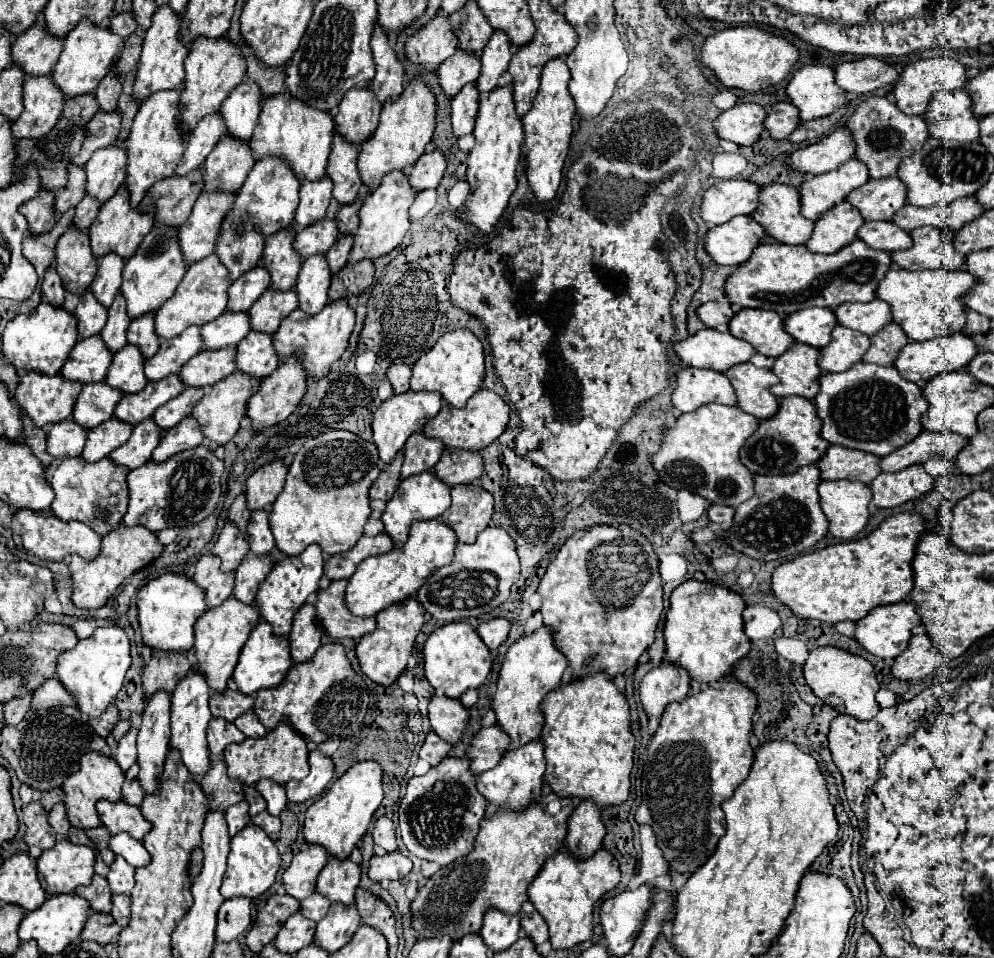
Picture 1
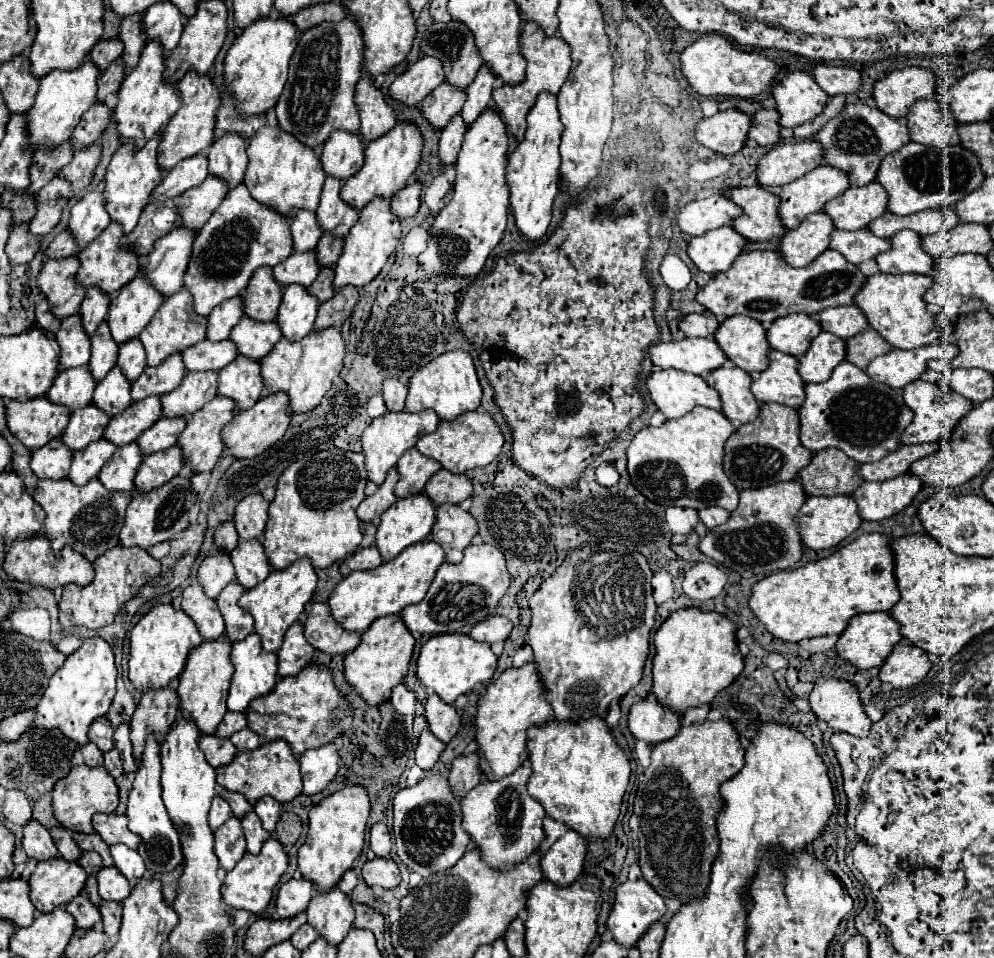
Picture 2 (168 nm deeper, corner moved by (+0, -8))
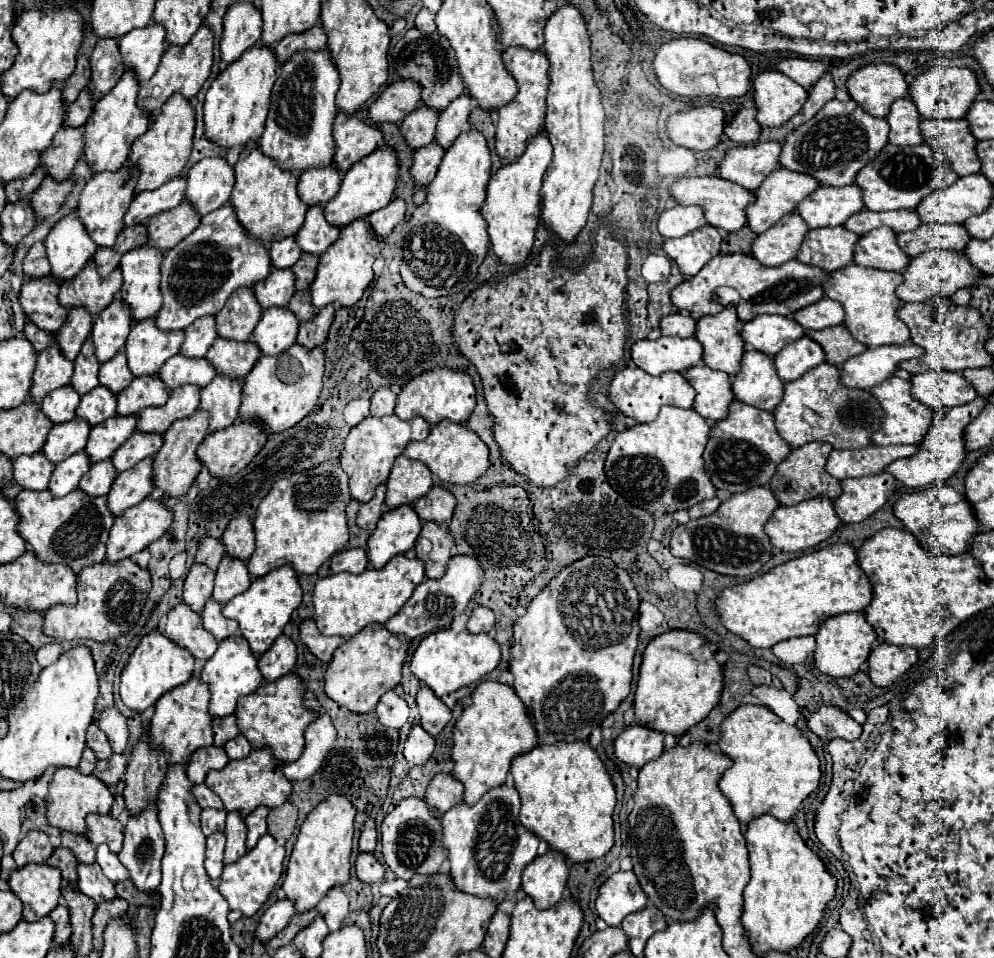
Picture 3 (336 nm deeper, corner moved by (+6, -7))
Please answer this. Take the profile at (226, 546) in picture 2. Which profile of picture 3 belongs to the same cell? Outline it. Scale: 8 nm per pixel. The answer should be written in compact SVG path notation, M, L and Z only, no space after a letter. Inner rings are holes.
M205 537L201 543L199 543L199 551L197 551L197 557L195 561L199 563L205 563L209 565L211 569L217 569L219 561L223 559L223 555L227 553L227 547L223 547L223 543L215 537Z

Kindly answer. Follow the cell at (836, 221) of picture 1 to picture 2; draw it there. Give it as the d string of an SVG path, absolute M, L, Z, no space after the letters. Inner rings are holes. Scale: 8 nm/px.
M815 212L779 240L779 254L793 268L807 266L829 248L829 234L833 230L835 226L831 218L825 212Z

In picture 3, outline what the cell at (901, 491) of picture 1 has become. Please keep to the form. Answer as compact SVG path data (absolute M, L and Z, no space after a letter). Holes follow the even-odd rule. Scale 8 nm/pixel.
M877 473L873 477L843 479L843 493L835 501L835 509L843 523L859 523L877 513L895 493L897 479L891 473Z

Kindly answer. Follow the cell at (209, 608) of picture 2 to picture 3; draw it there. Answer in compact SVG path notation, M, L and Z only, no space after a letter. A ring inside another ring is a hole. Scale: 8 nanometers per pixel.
M183 601L169 611L165 635L169 635L175 643L181 643L181 647L189 649L191 655L201 661L207 661L217 651L217 641L209 635L209 631L205 631L201 615L193 613L193 609L189 609Z

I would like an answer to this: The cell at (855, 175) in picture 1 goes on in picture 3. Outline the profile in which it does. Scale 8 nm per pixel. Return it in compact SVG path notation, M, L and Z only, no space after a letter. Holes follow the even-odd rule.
M777 169L755 191L757 201L747 209L747 225L759 235L773 227L781 217L797 209L797 205L817 191L821 183L813 175L789 169Z

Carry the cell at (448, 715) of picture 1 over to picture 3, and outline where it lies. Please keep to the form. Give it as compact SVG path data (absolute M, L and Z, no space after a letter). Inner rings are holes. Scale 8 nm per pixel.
M421 687L419 693L417 693L417 705L419 705L419 715L421 715L421 727L437 737L443 727L449 723L451 719L451 709L441 703L433 691L429 691L429 687Z

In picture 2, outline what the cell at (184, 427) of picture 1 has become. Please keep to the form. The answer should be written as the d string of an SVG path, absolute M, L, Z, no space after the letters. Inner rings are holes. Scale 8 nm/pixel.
M171 446L163 452L157 452L153 456L143 458L143 464L139 466L139 472L133 480L133 486L137 492L151 492L159 486L163 486L167 480L177 476L183 468L183 456L179 446Z

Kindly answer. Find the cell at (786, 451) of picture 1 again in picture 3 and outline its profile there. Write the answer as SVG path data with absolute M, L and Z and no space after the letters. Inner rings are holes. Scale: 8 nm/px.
M733 401L729 407L729 417L717 421L711 427L703 459L705 471L711 475L711 481L717 489L741 493L755 485L767 485L779 463L783 463L789 453L791 447L777 433L773 413L751 407L741 401Z

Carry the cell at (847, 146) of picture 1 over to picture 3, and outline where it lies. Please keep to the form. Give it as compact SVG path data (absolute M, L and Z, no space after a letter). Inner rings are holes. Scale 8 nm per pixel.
M767 141L749 147L731 149L719 165L719 177L729 179L749 191L757 191L767 175L779 169L783 143Z

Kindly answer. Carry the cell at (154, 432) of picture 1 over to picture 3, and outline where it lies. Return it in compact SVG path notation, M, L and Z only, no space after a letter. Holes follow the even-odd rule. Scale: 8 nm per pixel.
M103 459L91 465L91 469L83 475L79 489L83 489L87 495L93 495L93 497L107 495L115 477L117 477L117 469L111 463L111 459Z

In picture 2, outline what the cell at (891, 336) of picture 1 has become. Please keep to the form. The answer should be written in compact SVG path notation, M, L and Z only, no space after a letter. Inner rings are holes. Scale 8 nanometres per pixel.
M871 328L855 334L853 338L847 338L845 342L847 342L847 362L855 364L861 370L865 370L875 356L887 354L891 350L891 346Z

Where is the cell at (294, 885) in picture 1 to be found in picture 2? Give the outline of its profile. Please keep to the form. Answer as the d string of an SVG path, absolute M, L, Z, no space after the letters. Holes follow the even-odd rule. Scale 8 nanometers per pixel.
M291 878L281 886L281 898L277 894L277 914L279 918L293 918L307 910L309 900L315 896L315 888L305 878Z

